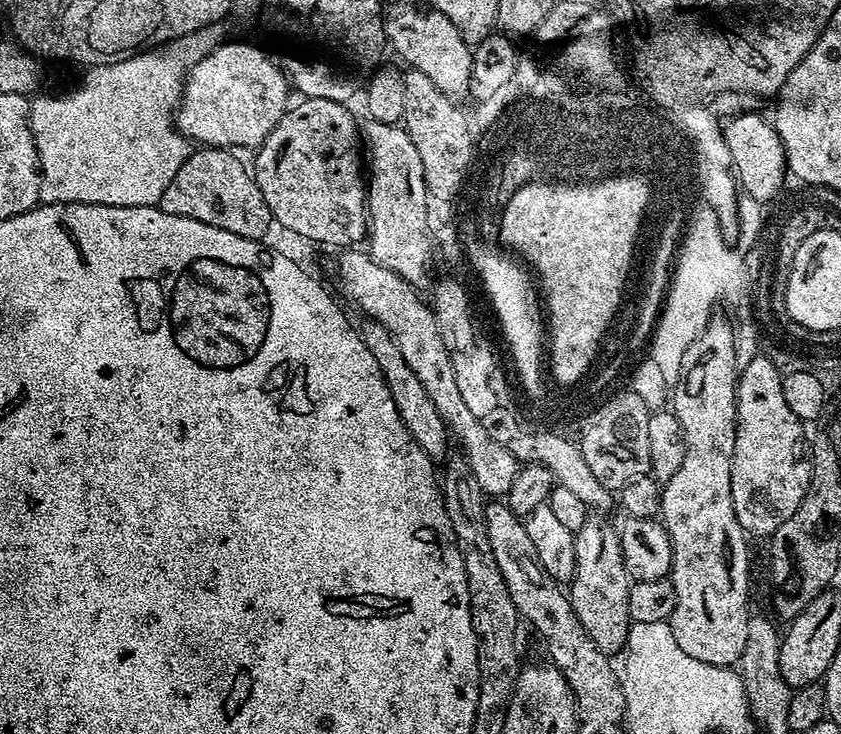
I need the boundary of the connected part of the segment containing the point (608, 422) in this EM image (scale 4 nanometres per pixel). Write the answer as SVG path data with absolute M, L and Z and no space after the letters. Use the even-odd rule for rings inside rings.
M634 391L617 400L600 405L596 416L588 419L579 437L582 458L602 486L614 494L619 493L628 483L647 477L650 466L650 411L642 398Z

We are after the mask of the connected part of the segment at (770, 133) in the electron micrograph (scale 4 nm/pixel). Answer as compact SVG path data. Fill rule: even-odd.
M745 110L731 117L723 125L723 130L732 159L732 171L736 173L743 195L748 195L752 200L774 199L784 184L784 176L789 175L788 159L775 123L771 119L763 120L756 110Z

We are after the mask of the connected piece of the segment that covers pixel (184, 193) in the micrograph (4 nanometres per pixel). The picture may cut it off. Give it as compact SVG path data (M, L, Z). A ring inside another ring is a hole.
M200 146L189 151L186 162L182 162L182 170L178 170L170 186L166 186L159 208L166 214L194 218L198 222L230 230L230 234L263 241L268 227L274 224L272 211L270 206L266 206L266 198L262 198L262 190L258 190L249 165L247 168L236 156L239 155L235 151L226 148Z

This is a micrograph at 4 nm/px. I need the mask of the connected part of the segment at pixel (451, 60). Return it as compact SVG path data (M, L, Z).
M396 8L387 13L384 30L387 39L396 47L396 52L405 60L408 68L417 68L425 72L436 86L453 98L460 95L469 87L473 87L473 49L465 42L464 36L446 18L446 14L435 10L423 12L420 8Z

